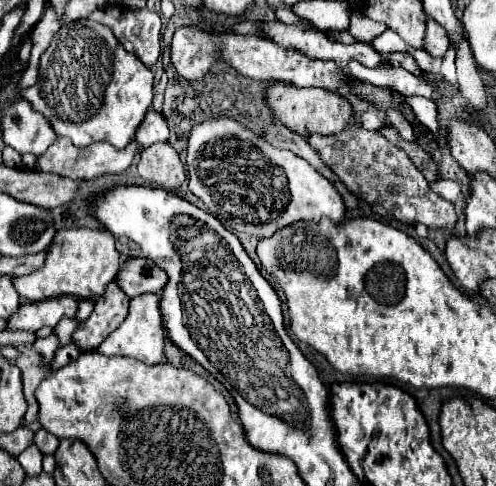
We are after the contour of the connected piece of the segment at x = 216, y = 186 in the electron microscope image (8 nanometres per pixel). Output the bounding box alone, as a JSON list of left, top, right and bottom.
[188,116,346,238]

